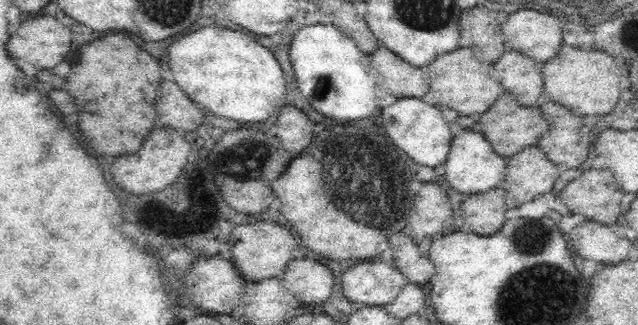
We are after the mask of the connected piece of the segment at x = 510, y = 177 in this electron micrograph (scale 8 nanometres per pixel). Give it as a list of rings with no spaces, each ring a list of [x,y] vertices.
[[[536,145],[509,156],[501,187],[506,191],[507,209],[518,208],[537,196],[552,192],[560,175],[557,165]]]

